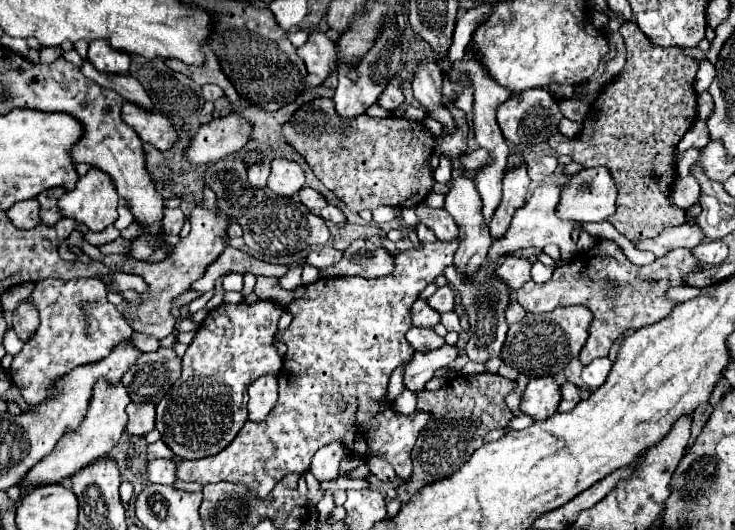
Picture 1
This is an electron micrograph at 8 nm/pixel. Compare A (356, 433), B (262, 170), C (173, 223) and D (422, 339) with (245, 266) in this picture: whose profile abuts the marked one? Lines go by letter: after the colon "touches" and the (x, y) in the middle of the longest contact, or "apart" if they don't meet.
A: touches (267, 276)
B: apart
C: apart
D: apart

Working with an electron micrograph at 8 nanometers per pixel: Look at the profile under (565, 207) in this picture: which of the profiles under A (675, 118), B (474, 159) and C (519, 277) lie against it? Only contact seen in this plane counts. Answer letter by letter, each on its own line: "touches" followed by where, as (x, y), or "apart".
A: touches (613, 183)
B: apart
C: apart

